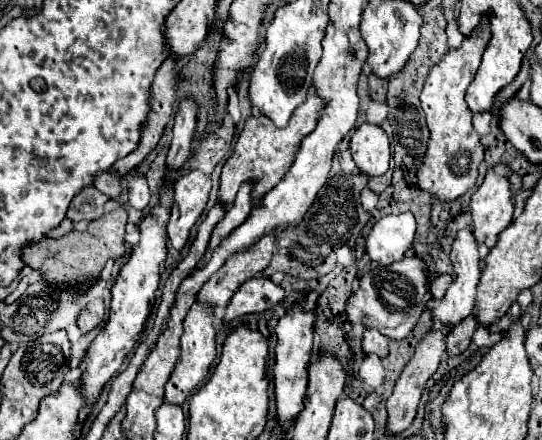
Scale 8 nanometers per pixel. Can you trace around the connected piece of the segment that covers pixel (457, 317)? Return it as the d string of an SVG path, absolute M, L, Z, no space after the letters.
M466 227L462 231L458 231L458 235L456 235L456 239L452 243L450 259L452 259L456 275L454 275L452 285L446 289L446 295L442 297L440 305L434 309L434 321L442 323L442 325L458 325L474 309L476 285L480 281L480 257L478 257L478 243L476 243L476 239L472 235L472 227Z

